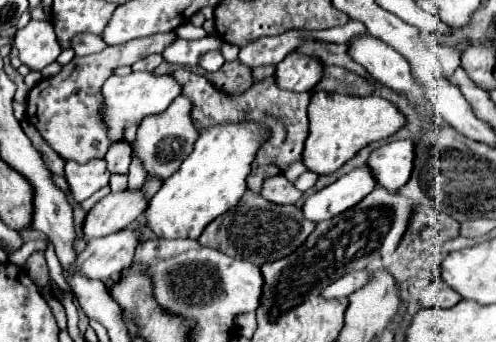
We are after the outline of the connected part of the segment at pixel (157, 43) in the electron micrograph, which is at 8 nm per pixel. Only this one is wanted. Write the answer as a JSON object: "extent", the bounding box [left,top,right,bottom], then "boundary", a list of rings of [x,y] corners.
{"extent":[25,32,175,164],"boundary":[[[167,32],[167,34],[137,38],[121,46],[107,46],[99,54],[75,56],[75,60],[63,66],[59,74],[51,78],[43,78],[39,84],[33,86],[33,90],[39,90],[39,94],[37,100],[27,102],[27,110],[25,110],[27,120],[39,130],[39,134],[63,160],[75,160],[83,164],[93,158],[105,158],[111,140],[107,136],[107,124],[103,122],[101,116],[101,108],[103,108],[101,86],[115,72],[115,68],[131,66],[149,54],[159,54],[173,40],[175,34]]]}

